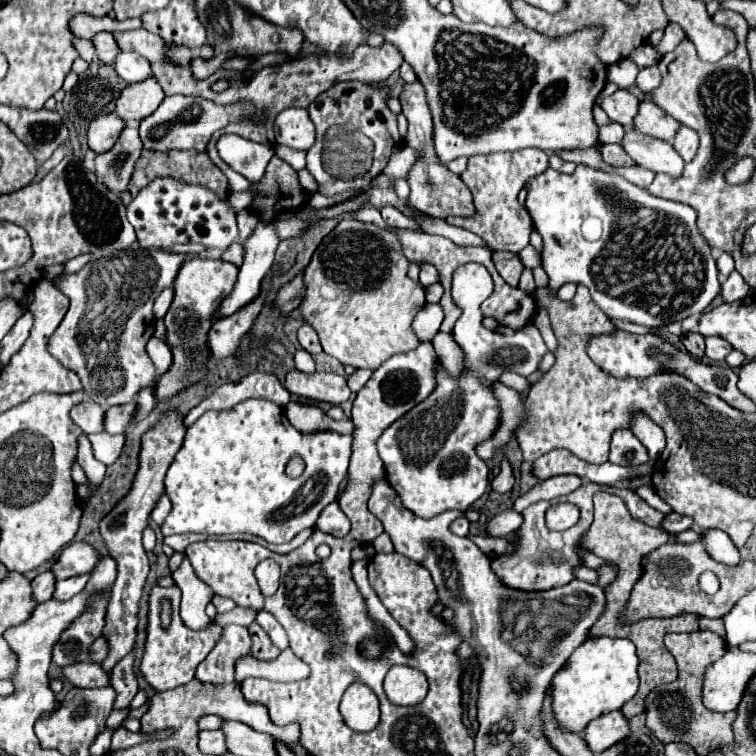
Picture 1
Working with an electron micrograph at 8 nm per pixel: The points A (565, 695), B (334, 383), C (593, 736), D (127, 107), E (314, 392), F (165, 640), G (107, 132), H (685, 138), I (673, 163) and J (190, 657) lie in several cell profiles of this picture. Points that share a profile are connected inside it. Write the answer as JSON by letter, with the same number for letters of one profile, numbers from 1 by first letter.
{"A":1,"B":2,"C":3,"D":4,"E":2,"F":5,"G":6,"H":7,"I":8,"J":5}

